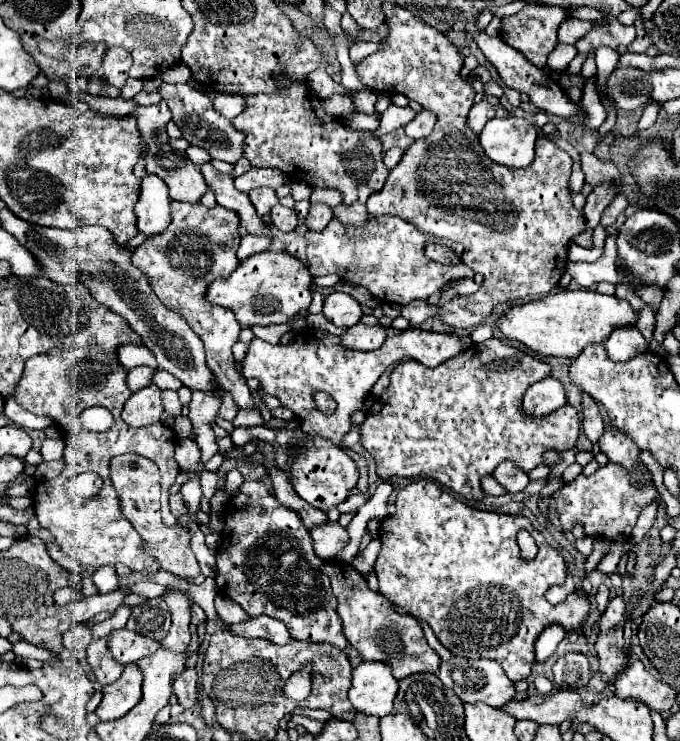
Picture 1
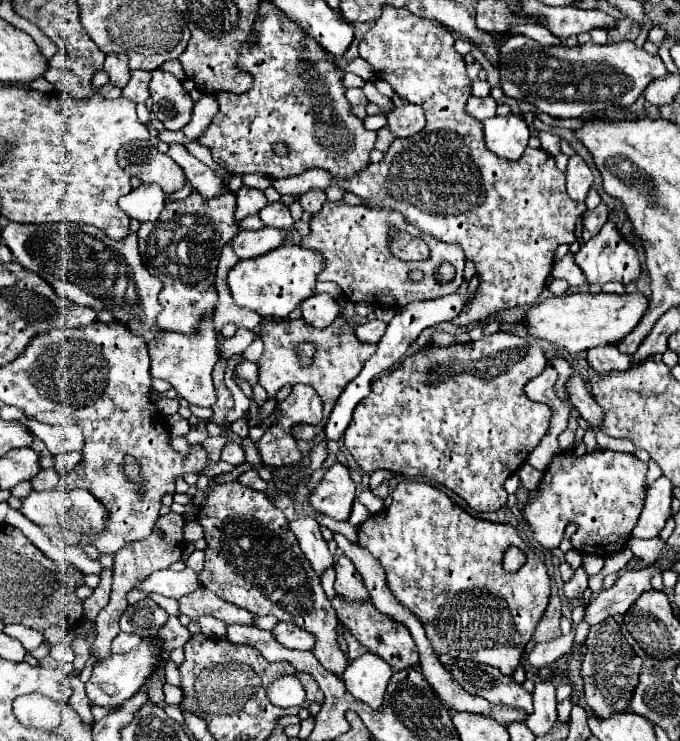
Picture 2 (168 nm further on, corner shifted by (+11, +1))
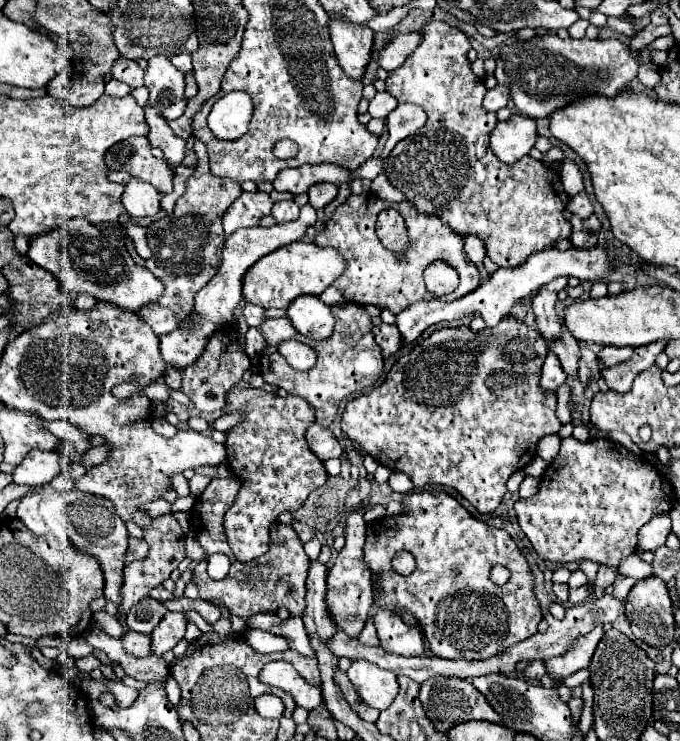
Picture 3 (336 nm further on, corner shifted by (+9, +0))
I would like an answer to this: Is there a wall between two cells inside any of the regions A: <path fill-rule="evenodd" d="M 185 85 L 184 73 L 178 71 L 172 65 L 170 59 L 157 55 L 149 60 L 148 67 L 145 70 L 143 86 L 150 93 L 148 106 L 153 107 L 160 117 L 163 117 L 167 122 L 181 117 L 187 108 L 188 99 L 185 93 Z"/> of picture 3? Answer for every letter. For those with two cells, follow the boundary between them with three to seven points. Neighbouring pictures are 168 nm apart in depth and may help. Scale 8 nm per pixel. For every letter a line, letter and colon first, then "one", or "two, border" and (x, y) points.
A: one

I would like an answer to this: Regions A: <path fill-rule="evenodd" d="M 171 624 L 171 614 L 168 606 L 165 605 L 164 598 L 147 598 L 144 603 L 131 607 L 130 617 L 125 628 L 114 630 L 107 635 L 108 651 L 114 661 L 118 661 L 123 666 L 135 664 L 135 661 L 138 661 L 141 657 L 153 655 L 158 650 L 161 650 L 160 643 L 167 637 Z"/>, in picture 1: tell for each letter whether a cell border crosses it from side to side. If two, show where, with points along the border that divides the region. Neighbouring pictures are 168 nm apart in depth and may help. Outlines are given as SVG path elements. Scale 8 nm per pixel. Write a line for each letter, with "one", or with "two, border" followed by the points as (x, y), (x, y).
A: two, border (125, 628), (143, 636), (154, 638), (159, 643)

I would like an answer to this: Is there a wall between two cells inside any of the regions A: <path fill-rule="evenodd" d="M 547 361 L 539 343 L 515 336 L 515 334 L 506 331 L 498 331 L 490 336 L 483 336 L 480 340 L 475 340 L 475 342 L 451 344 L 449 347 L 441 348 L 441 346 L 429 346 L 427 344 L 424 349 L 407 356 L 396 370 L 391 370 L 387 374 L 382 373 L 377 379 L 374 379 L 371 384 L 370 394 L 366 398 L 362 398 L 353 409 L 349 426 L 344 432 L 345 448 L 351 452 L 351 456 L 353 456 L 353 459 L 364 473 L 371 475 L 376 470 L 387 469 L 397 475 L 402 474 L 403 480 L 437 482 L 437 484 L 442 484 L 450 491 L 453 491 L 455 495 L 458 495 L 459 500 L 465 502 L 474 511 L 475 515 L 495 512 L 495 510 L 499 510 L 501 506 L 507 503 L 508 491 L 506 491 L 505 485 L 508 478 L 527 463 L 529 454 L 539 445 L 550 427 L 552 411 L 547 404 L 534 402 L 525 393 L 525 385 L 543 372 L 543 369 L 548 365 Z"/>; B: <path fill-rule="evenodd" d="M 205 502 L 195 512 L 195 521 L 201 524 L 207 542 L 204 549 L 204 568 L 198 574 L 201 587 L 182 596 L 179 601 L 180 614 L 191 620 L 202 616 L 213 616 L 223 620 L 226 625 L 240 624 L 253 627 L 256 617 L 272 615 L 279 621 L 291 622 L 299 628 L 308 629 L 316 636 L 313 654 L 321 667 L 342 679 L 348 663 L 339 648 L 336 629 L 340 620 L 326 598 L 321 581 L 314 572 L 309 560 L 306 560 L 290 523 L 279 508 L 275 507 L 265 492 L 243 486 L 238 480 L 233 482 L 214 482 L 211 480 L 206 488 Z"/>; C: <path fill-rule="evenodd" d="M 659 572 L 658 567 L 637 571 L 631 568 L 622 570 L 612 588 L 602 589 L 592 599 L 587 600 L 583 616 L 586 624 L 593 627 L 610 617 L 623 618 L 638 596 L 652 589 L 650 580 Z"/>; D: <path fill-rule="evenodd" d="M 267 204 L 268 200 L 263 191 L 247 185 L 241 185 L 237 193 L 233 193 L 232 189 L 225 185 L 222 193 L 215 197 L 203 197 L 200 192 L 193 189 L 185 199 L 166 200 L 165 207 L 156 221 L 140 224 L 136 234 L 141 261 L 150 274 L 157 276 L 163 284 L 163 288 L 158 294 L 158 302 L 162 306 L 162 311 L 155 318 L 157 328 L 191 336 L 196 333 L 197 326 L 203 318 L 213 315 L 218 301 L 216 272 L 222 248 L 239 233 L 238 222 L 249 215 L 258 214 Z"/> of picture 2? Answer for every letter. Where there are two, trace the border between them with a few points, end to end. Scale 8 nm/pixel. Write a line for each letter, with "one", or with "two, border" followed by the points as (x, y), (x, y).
A: one
B: two, border (201, 585), (216, 593), (222, 599), (251, 611), (256, 616)
C: one
D: two, border (236, 193), (233, 215), (237, 222)

